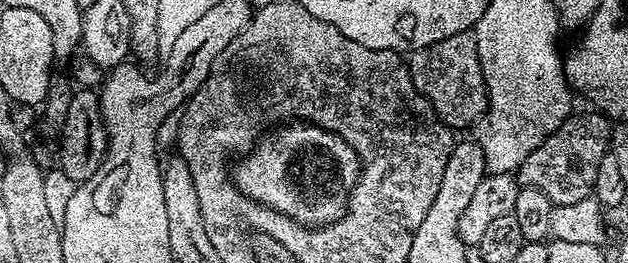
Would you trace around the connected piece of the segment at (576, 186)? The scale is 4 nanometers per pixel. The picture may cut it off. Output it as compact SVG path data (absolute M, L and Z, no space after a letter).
M589 110L570 115L556 131L524 162L516 173L519 185L536 190L544 190L548 198L558 206L571 205L581 199L588 199L594 191L596 170L610 150L610 133L612 124L607 117L597 110Z

